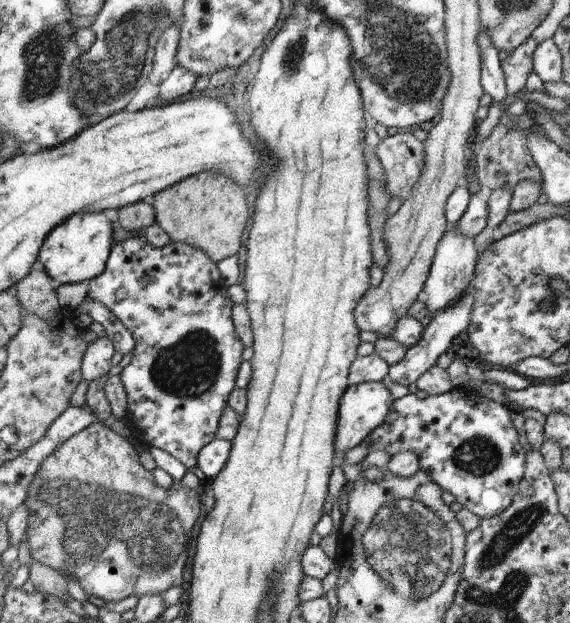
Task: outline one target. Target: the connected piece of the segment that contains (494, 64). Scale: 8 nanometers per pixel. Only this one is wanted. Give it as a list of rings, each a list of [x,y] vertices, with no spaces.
[[[484,28],[479,32],[478,44],[483,56],[483,87],[493,102],[503,101],[507,95],[505,76],[498,57],[499,50],[494,46],[490,35]]]

